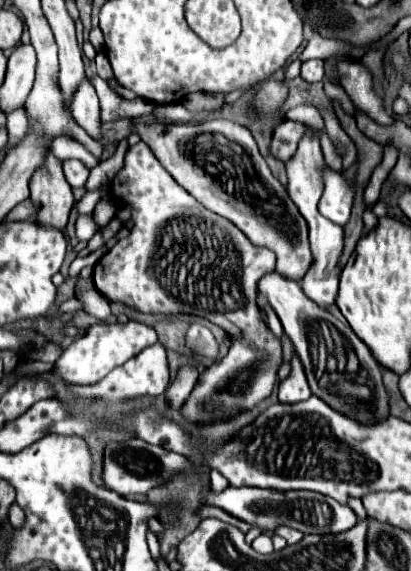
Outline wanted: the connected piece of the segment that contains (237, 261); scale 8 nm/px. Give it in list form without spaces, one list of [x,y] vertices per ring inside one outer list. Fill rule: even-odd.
[[[141,141],[133,145],[125,155],[123,169],[109,183],[111,197],[123,205],[133,207],[133,229],[127,239],[119,241],[109,253],[105,253],[93,271],[93,283],[99,293],[109,301],[125,303],[143,313],[193,313],[219,325],[225,333],[235,335],[231,353],[215,361],[202,374],[191,395],[181,407],[181,415],[197,425],[207,425],[223,419],[233,419],[241,411],[251,411],[263,399],[273,393],[277,371],[283,363],[281,339],[273,335],[263,321],[257,307],[257,283],[263,275],[275,271],[275,253],[265,247],[255,247],[231,221],[219,217],[197,203],[173,177],[159,165],[151,149]]]

